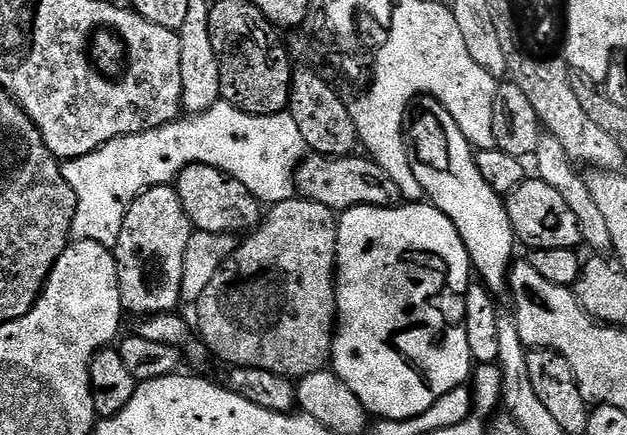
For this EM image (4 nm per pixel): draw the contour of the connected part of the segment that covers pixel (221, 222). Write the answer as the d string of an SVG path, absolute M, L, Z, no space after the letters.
M190 163L181 169L179 178L173 184L180 197L181 205L188 215L192 228L205 233L225 233L238 236L239 231L250 233L261 222L261 204L241 181L237 181L229 173L204 163Z

